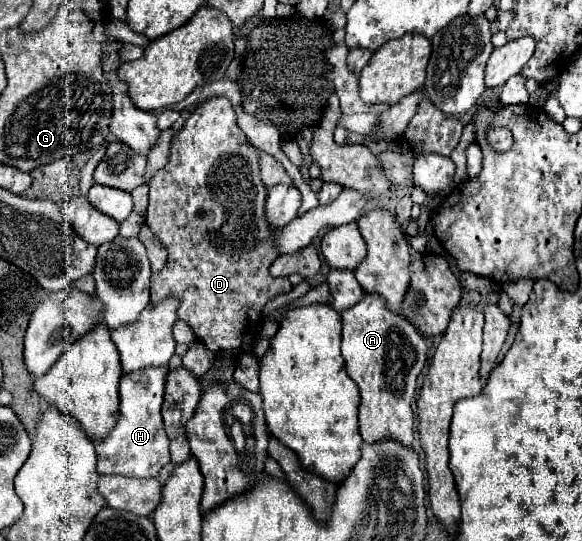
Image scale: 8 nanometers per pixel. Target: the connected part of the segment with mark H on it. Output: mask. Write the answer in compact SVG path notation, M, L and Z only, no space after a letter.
M147 368L147 372L135 372L135 376L123 376L119 384L119 418L111 432L97 440L97 472L99 474L119 474L129 478L157 478L159 470L169 462L169 440L163 430L161 420L161 402L163 402L163 384L167 368Z

